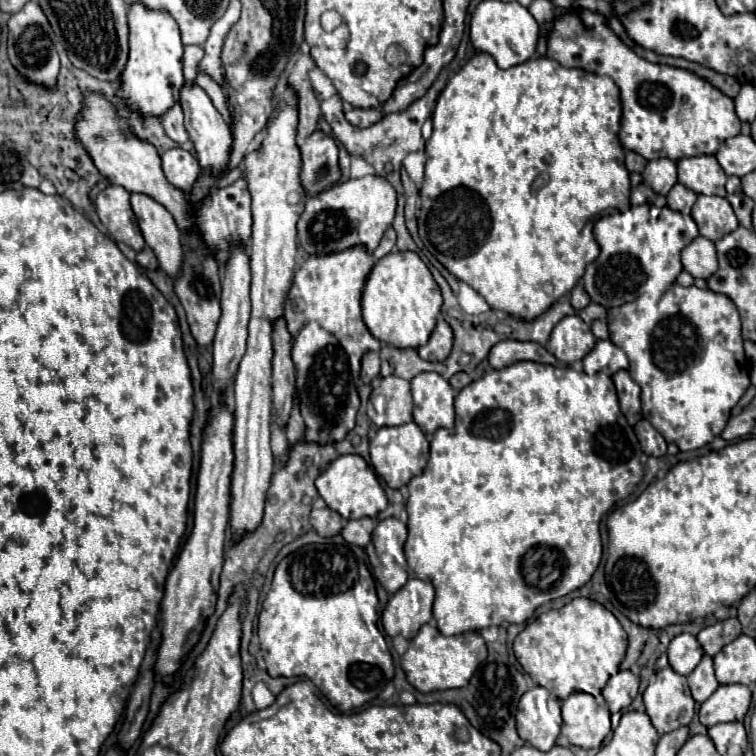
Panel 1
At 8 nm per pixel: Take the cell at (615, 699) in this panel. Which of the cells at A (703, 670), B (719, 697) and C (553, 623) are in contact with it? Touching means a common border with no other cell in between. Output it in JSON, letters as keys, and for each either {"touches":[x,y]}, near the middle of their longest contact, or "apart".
{"A":"apart","B":"apart","C":{"touches":[602,694]}}

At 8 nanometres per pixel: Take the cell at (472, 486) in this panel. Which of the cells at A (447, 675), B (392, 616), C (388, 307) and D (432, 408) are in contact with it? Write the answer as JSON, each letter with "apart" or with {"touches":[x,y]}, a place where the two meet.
{"A":{"touches":[452,635]},"B":{"touches":[434,592]},"C":"apart","D":{"touches":[454,417]}}

